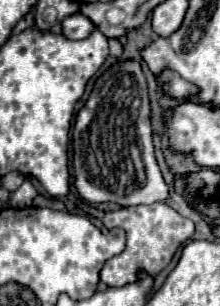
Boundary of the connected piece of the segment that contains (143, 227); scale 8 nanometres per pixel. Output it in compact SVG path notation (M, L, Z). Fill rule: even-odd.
M163 202L141 204L141 206L125 206L115 212L107 212L103 218L105 226L119 226L127 232L127 248L105 262L101 270L101 282L107 286L125 286L137 280L137 268L145 268L151 276L159 274L175 256L177 248L183 246L195 232L195 224L189 218L183 218L171 206Z

